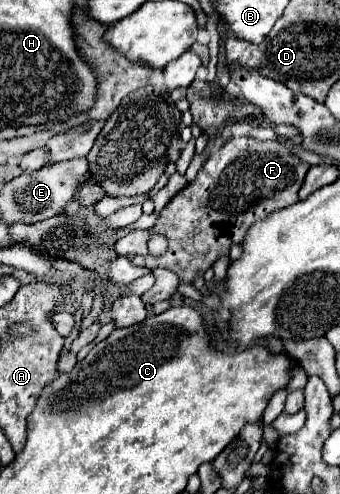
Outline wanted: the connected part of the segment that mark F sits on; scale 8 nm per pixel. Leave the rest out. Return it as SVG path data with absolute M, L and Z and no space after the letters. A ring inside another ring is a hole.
M249 136L231 138L209 156L197 178L169 200L169 204L159 212L159 220L149 230L133 230L119 239L114 249L118 256L145 256L149 270L165 266L173 270L181 282L191 284L199 274L211 268L217 258L229 254L231 244L241 244L253 222L265 218L273 210L295 204L307 170L309 164L303 162L287 144L255 140ZM151 234L167 238L169 246L165 254L149 256Z

